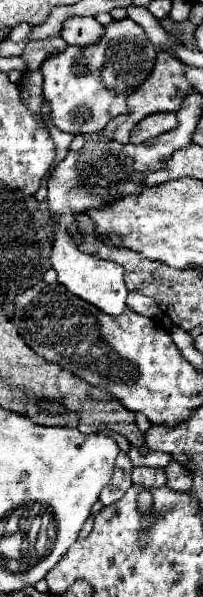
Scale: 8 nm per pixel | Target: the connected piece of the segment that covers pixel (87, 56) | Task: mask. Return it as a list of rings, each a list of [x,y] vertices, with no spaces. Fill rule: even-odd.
[[[132,19],[114,21],[104,27],[104,37],[94,47],[68,47],[62,53],[48,57],[40,73],[44,77],[44,101],[50,105],[52,123],[72,135],[98,133],[106,123],[126,113],[126,97],[136,91],[146,75],[150,75],[156,59],[156,49],[148,41],[144,29]]]

